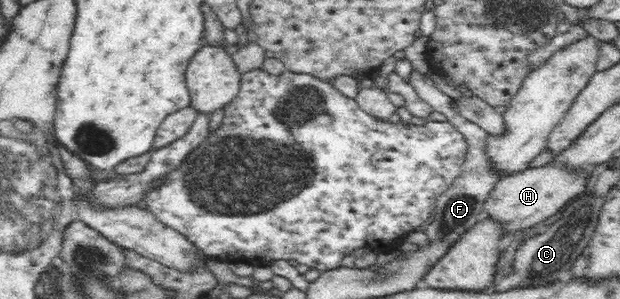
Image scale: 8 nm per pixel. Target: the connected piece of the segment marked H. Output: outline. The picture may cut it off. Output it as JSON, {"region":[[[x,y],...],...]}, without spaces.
{"region":[[[551,162],[498,181],[487,195],[483,211],[488,220],[494,221],[495,225],[502,229],[502,235],[505,236],[542,226],[544,219],[560,213],[572,199],[588,191],[586,171],[573,173]]]}

